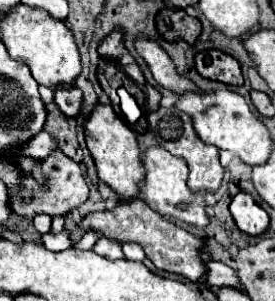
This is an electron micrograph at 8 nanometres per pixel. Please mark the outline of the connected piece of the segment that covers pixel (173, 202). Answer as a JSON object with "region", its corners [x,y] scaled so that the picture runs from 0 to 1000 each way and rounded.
{"region":[[[542,488],[527,502],[513,542],[527,555],[527,595],[520,595],[520,608],[505,608],[505,628],[513,628],[513,661],[527,661],[535,681],[549,681],[585,714],[615,714],[615,721],[673,734],[687,748],[745,754],[760,741],[753,708],[745,708],[745,641],[709,648],[680,621],[680,608],[673,608],[680,601],[680,542],[665,528],[622,515],[593,488]]]}

